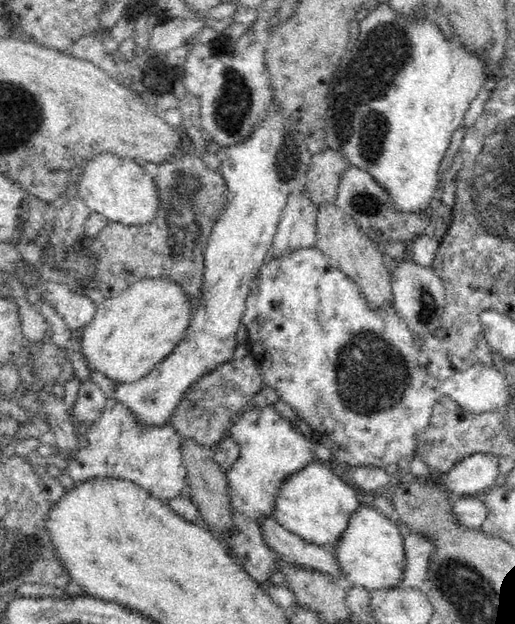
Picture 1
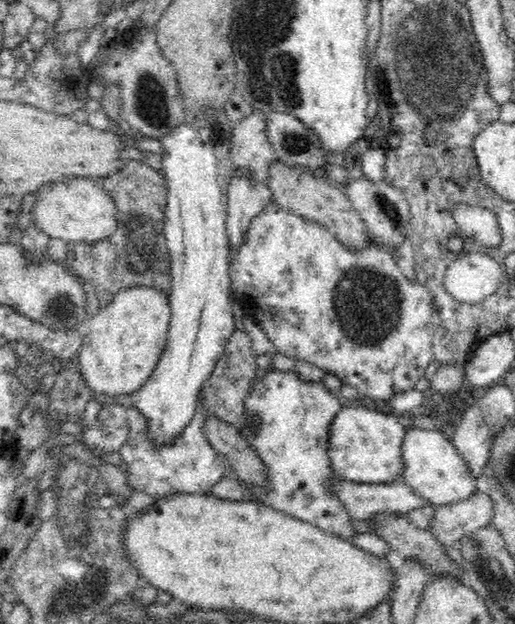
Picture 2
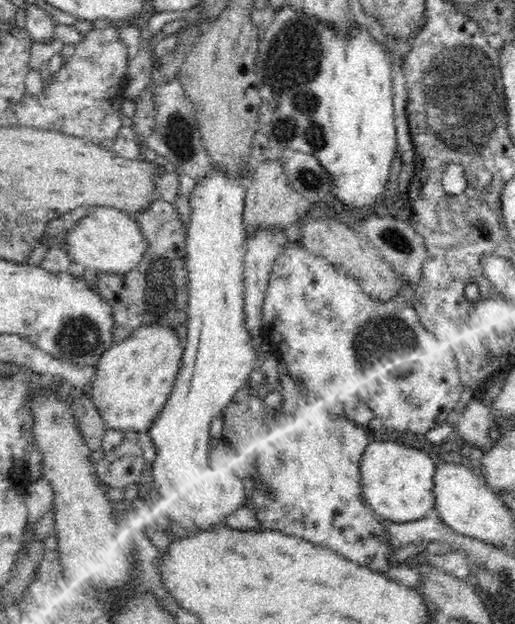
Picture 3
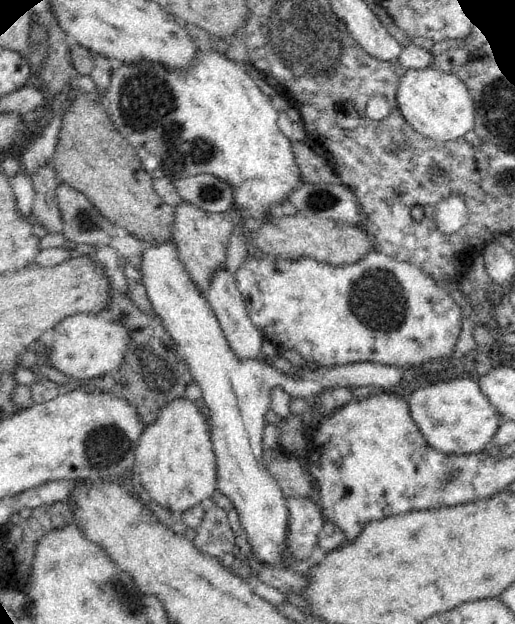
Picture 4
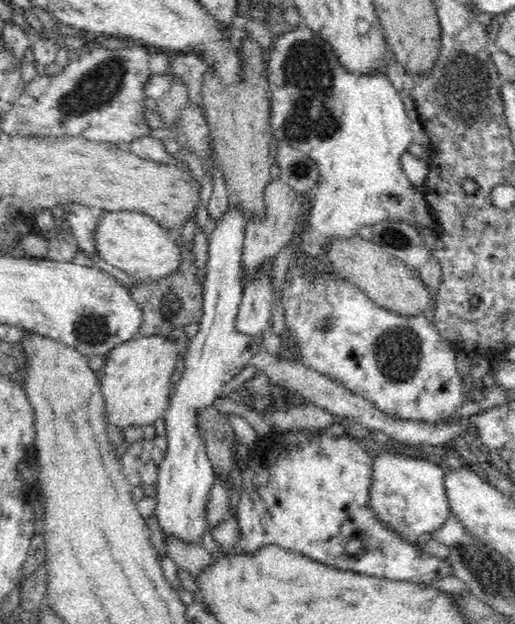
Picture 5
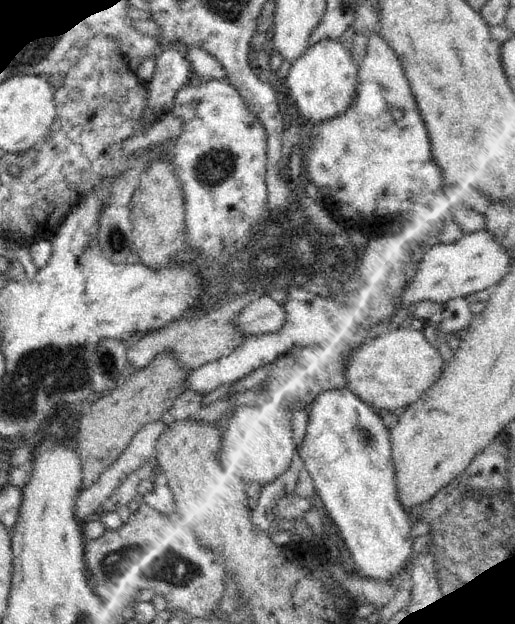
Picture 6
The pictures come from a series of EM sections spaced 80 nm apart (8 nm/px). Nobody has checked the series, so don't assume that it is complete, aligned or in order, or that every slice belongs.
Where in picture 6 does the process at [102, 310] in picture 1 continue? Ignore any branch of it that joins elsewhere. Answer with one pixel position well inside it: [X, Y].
[391, 370]

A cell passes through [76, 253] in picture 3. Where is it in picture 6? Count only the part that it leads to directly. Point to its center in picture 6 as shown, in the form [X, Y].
[256, 443]

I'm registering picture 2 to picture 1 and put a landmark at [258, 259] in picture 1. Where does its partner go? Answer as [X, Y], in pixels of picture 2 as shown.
[218, 230]

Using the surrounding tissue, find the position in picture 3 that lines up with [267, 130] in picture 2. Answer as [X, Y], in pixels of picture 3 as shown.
[288, 167]

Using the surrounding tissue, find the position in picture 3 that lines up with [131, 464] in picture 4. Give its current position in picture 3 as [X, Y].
[93, 365]

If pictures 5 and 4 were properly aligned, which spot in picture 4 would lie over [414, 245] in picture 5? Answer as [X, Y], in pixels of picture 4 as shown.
[337, 197]

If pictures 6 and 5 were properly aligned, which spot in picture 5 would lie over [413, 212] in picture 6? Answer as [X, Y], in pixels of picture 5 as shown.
[262, 505]

